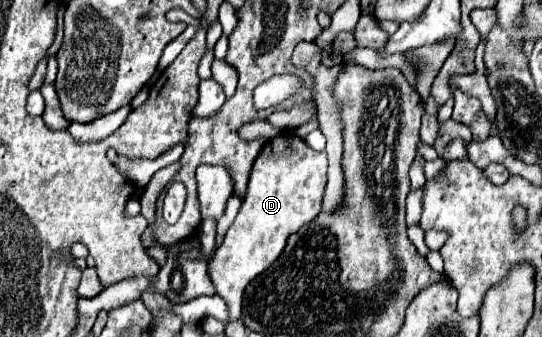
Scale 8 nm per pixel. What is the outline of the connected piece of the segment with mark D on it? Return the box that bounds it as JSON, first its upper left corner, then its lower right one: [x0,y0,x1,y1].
[208,135,326,321]

